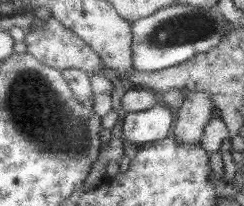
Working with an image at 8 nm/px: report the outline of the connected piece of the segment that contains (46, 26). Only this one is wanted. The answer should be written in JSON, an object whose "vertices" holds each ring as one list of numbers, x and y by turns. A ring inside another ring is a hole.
{"vertices":[[54,17,48,20,39,20,39,25,26,34,24,41,28,54,37,58,42,64,52,66,56,70,68,70,68,68,78,68,90,74,103,74,103,60,97,55,84,40,76,35,72,30,66,29,58,19]]}

